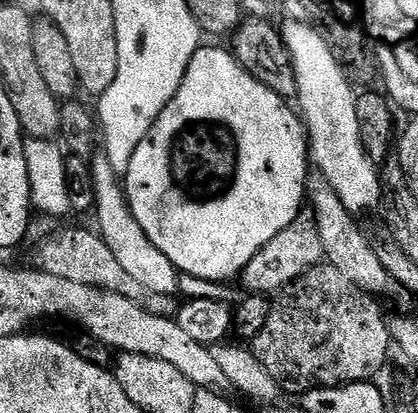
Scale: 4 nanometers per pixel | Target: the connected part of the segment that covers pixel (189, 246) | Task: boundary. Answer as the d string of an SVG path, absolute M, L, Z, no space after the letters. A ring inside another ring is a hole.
M201 46L190 58L190 66L182 78L182 86L178 86L178 94L158 114L154 126L150 126L150 134L138 142L138 150L134 150L134 158L130 158L130 170L123 173L122 185L128 197L130 210L133 212L137 224L145 231L146 238L157 247L162 254L170 260L180 274L192 275L196 279L206 279L210 281L228 282L232 276L239 277L243 272L246 262L270 242L294 218L306 204L306 185L310 179L310 149L308 146L308 134L304 127L304 121L294 111L293 105L287 100L283 100L274 90L262 86L246 71L243 66L236 61L231 51L220 48L208 48Z

